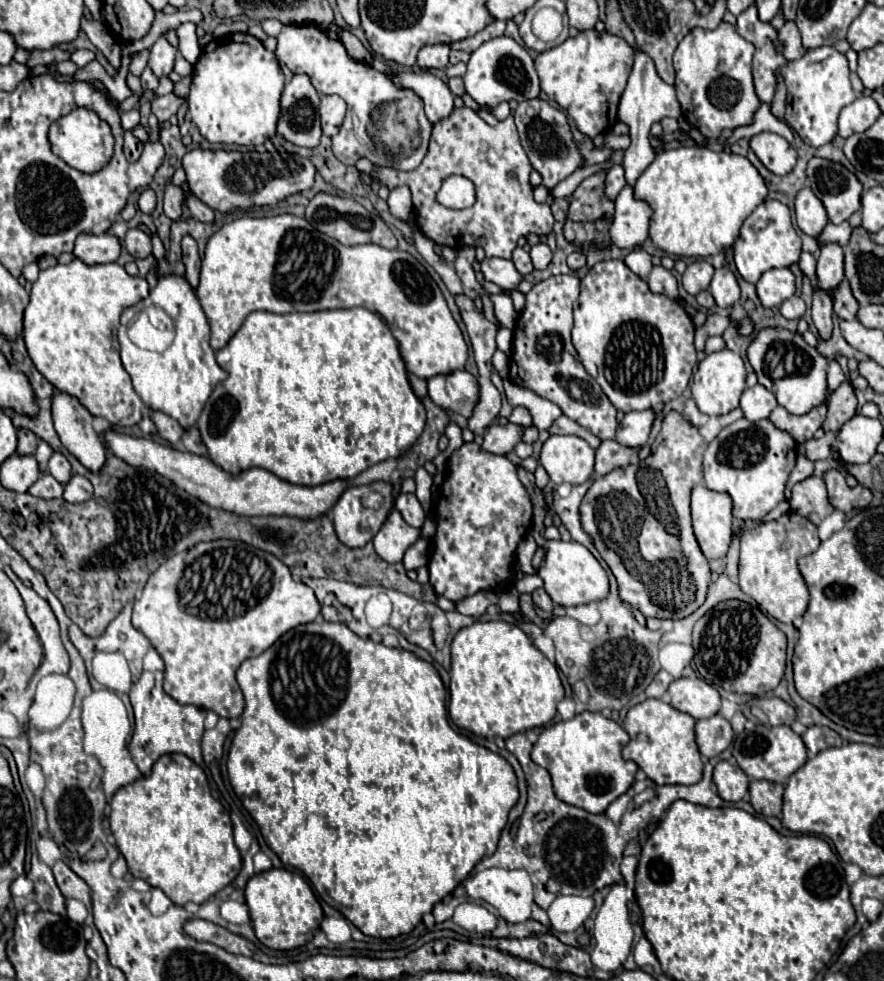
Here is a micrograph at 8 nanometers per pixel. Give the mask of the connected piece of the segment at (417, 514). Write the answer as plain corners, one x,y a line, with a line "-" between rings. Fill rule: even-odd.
400,493
396,497
396,509
400,509
400,513
408,525
412,525
416,529
422,527
426,513
424,513
424,509
414,493

